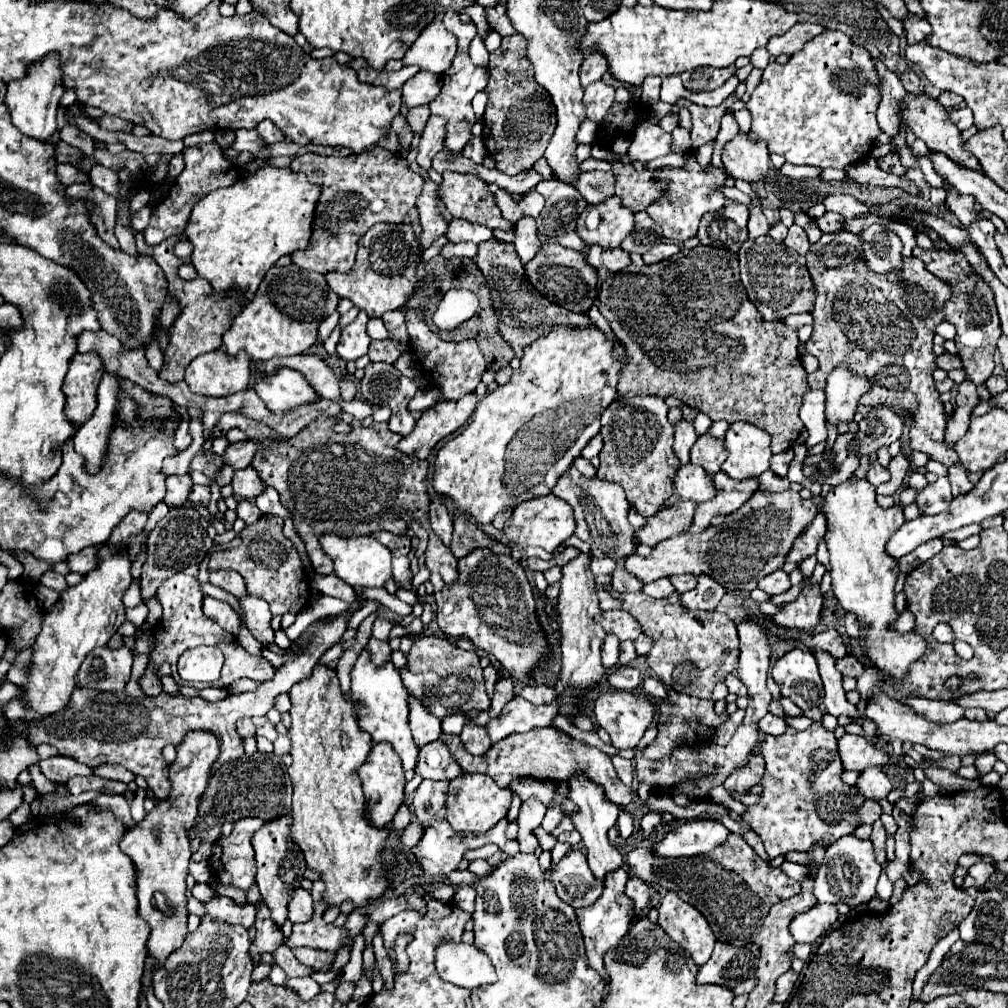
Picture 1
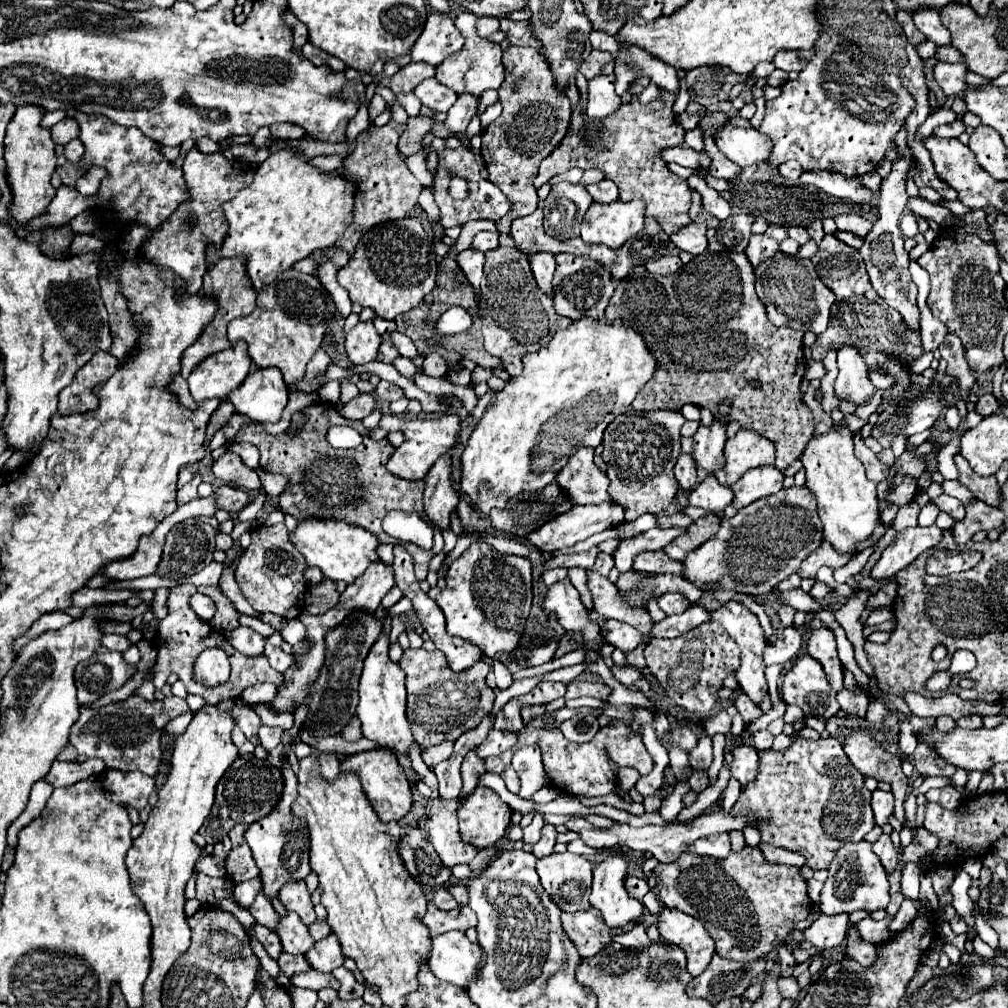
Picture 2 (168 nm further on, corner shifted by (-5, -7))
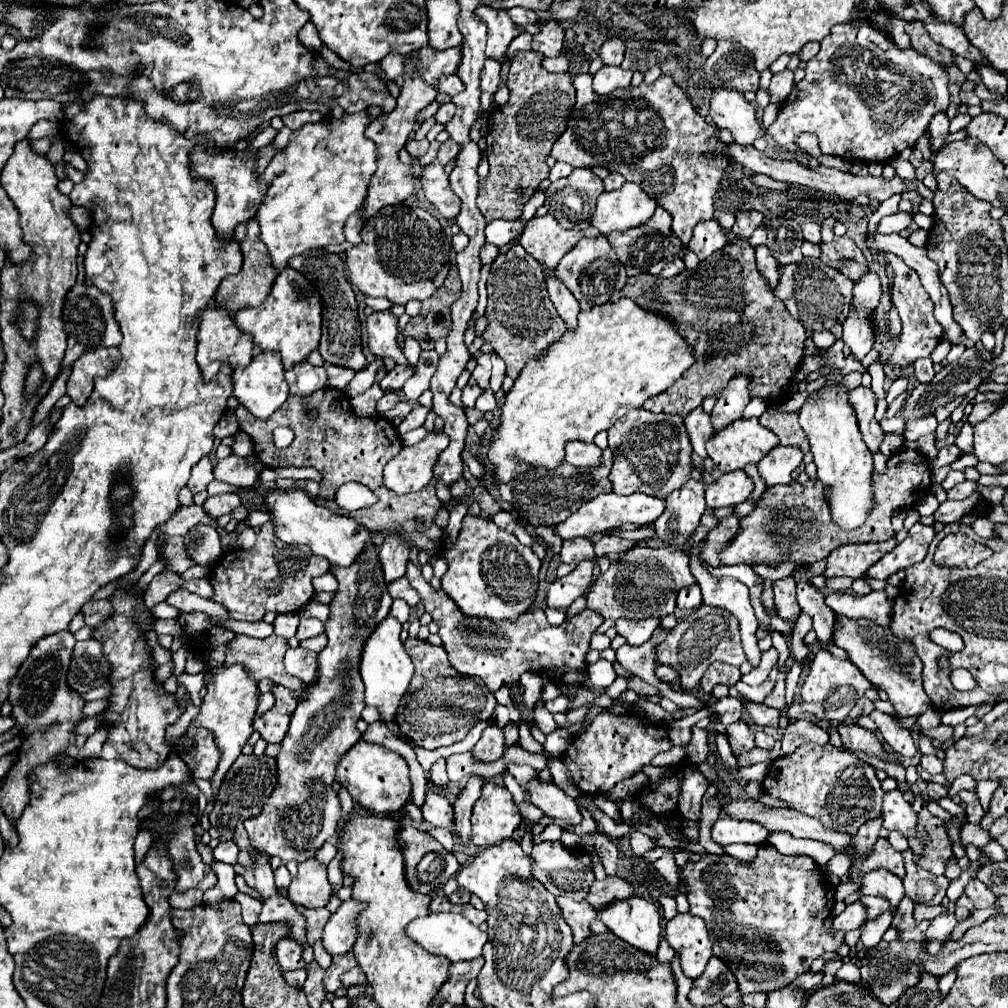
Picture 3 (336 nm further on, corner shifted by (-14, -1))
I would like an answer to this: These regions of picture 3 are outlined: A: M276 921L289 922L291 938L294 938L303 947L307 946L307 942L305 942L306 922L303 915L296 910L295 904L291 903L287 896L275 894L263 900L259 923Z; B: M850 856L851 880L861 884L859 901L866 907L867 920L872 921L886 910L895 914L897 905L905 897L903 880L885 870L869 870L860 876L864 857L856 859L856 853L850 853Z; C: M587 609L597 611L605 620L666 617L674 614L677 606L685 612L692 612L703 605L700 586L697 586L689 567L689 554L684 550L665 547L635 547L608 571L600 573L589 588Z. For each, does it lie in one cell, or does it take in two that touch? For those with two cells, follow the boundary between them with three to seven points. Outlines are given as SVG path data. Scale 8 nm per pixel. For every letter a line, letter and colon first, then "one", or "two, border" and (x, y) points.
A: one
B: two, border (861, 896), (868, 894), (881, 896), (896, 908)
C: two, border (695, 584), (684, 586), (676, 594), (675, 606)

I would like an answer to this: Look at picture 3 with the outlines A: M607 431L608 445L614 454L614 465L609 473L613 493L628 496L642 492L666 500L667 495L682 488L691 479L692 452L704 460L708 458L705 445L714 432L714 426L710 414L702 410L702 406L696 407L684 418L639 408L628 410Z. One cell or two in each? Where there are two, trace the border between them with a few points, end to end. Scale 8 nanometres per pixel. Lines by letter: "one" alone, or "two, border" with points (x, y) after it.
A: two, border (683, 418), (682, 422), (693, 450)

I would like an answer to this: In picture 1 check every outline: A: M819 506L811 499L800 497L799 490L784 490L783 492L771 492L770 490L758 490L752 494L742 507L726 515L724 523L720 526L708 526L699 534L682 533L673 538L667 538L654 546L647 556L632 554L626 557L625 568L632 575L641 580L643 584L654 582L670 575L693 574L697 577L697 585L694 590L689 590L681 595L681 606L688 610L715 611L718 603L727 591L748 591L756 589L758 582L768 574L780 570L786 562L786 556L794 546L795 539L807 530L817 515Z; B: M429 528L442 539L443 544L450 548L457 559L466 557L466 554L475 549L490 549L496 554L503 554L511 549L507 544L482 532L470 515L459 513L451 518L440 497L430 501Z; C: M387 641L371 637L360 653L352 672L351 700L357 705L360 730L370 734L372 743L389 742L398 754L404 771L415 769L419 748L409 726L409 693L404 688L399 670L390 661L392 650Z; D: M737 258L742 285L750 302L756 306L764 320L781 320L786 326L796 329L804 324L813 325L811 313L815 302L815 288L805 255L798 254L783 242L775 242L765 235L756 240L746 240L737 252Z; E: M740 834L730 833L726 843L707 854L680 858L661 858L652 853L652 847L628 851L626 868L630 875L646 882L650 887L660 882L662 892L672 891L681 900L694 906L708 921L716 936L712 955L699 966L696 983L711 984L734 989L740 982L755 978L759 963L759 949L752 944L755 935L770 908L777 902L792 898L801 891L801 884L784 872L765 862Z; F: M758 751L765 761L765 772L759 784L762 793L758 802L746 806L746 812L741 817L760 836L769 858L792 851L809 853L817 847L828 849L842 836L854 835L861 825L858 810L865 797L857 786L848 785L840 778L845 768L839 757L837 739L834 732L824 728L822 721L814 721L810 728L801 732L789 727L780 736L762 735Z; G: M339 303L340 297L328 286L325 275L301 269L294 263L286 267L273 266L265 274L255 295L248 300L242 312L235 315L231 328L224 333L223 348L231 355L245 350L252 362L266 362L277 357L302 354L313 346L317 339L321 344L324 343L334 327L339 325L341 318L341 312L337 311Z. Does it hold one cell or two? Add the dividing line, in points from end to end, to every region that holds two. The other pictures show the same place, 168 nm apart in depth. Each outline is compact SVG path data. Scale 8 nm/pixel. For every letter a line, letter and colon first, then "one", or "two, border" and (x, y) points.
A: two, border (697, 577), (700, 574), (708, 575), (727, 590)
B: two, border (453, 518), (451, 533), (449, 547)
C: two, border (365, 649), (369, 652), (369, 657), (375, 664), (381, 665), (388, 661), (390, 662)
D: two, border (810, 313), (797, 312), (787, 315), (781, 320)
E: two, border (716, 941), (728, 942), (736, 946), (745, 945), (748, 942), (751, 944)
F: one
G: two, border (336, 311), (329, 314), (318, 325), (317, 338)

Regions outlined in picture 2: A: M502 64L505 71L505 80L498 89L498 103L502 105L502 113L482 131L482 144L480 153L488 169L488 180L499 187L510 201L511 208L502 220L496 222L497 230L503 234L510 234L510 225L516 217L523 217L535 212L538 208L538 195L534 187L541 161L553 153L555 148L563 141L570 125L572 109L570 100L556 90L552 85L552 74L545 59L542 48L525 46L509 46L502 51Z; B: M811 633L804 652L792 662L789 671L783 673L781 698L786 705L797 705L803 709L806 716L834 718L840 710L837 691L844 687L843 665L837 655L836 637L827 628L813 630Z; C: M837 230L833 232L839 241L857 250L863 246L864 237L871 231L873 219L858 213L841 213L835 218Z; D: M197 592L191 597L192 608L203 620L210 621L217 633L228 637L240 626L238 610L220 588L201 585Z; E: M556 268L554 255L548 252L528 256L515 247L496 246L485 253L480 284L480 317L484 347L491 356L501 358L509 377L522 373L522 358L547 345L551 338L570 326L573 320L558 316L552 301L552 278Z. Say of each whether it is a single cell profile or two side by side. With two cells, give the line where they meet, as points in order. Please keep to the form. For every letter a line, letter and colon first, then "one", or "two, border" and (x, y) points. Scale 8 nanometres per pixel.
A: one
B: two, border (803, 652), (812, 656), (819, 663), (829, 686), (836, 691)
C: two, border (837, 230), (847, 230), (863, 238)
D: two, border (198, 592), (208, 595), (215, 603), (216, 611), (210, 621)
E: two, border (528, 256), (527, 262), (535, 283), (551, 298)

